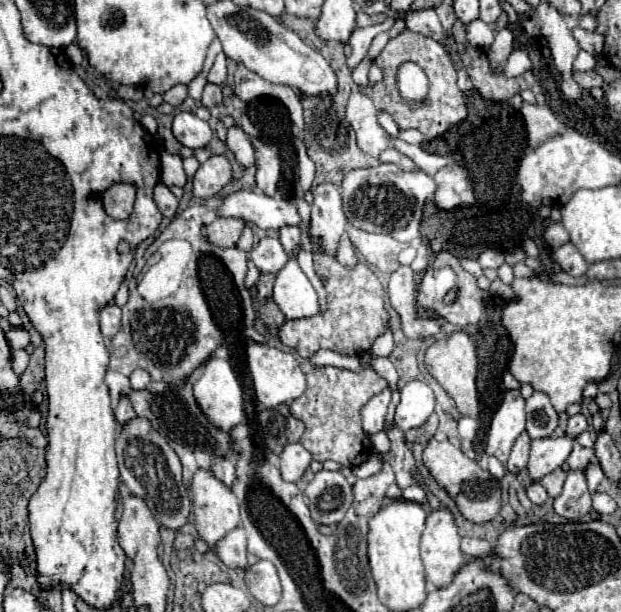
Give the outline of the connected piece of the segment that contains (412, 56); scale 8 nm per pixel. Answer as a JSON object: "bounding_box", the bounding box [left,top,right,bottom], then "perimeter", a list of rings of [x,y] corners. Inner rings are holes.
{"bounding_box":[361,29,467,139],"perimeter":[[[405,29],[403,33],[399,33],[397,37],[393,37],[385,45],[385,49],[375,59],[375,63],[383,69],[383,81],[375,83],[373,87],[361,87],[361,93],[367,95],[373,101],[377,111],[389,113],[399,129],[417,129],[427,139],[435,139],[435,137],[443,135],[451,125],[457,125],[459,121],[463,121],[467,117],[465,97],[463,97],[461,89],[457,87],[457,73],[455,73],[455,69],[453,69],[453,65],[451,65],[451,61],[447,57],[445,47],[439,45],[435,39]],[[407,61],[417,63],[425,71],[425,75],[429,79],[429,95],[427,95],[427,99],[421,101],[421,103],[415,103],[415,105],[405,101],[401,97],[399,89],[397,89],[397,69]]]}

